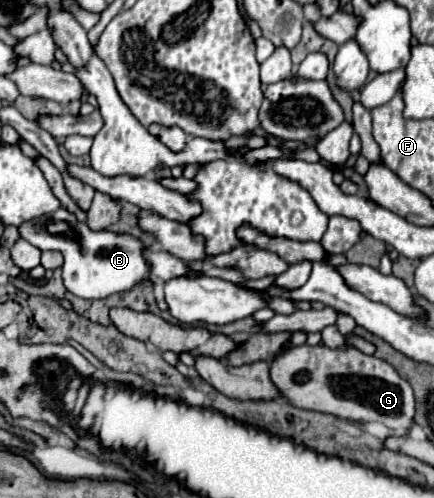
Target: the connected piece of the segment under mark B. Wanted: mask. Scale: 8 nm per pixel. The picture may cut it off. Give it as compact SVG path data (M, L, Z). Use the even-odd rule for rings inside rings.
M58 209L58 211L54 211L50 217L42 217L42 219L38 219L38 221L28 221L26 225L20 225L20 235L22 235L22 239L30 241L32 245L36 245L36 247L38 247L38 249L42 249L42 251L46 251L46 249L56 249L56 251L60 251L60 253L64 255L62 277L64 277L64 285L66 285L66 289L68 289L68 291L72 291L74 295L78 295L78 297L82 297L82 299L106 299L106 297L108 297L108 295L112 295L112 293L122 293L122 291L128 291L128 289L132 289L136 283L140 283L140 281L144 281L144 279L148 279L146 261L144 261L144 257L142 257L142 249L144 249L144 245L142 245L140 241L136 241L136 239L132 239L132 237L128 237L128 235L116 235L116 233L110 233L110 231L92 231L86 223L76 221L76 217L74 217L72 213L68 213L66 209ZM50 217L52 217L52 221L66 221L66 223L70 223L70 225L72 225L72 229L78 233L78 239L70 239L70 237L66 237L66 235L52 235L52 233L48 233L48 231L46 231L46 223L48 223L48 219L50 219Z

